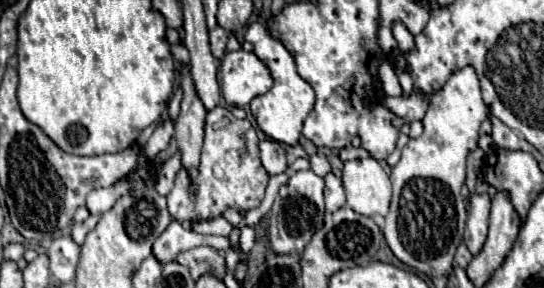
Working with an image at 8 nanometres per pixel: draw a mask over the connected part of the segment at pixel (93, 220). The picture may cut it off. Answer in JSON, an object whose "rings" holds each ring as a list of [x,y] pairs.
{"rings":[[[89,216],[85,222],[79,222],[79,224],[73,224],[71,228],[71,238],[75,240],[75,244],[83,244],[87,232],[97,224],[97,216]]]}

